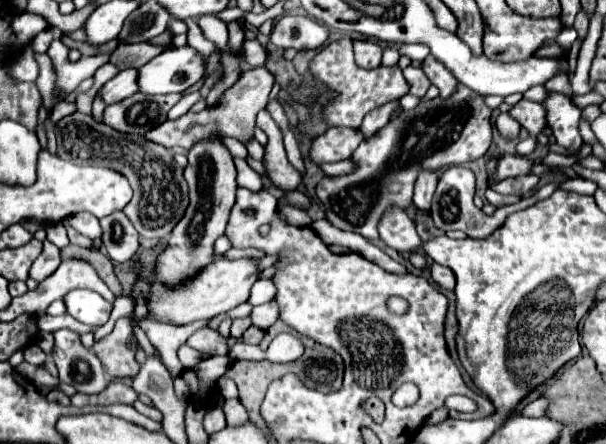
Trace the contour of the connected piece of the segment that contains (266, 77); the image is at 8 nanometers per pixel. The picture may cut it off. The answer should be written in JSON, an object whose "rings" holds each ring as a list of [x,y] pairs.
{"rings":[[[262,66],[252,68],[252,70],[244,72],[240,76],[240,80],[220,96],[216,106],[208,106],[206,110],[202,110],[198,114],[188,112],[178,120],[166,120],[164,124],[152,128],[152,132],[148,132],[146,138],[162,144],[166,148],[180,146],[184,150],[190,150],[192,146],[196,146],[202,140],[212,140],[212,138],[220,138],[220,136],[232,136],[232,138],[238,138],[242,144],[246,144],[254,136],[256,114],[260,110],[264,110],[268,104],[272,84],[274,84],[274,76],[266,68],[262,68]]]}

